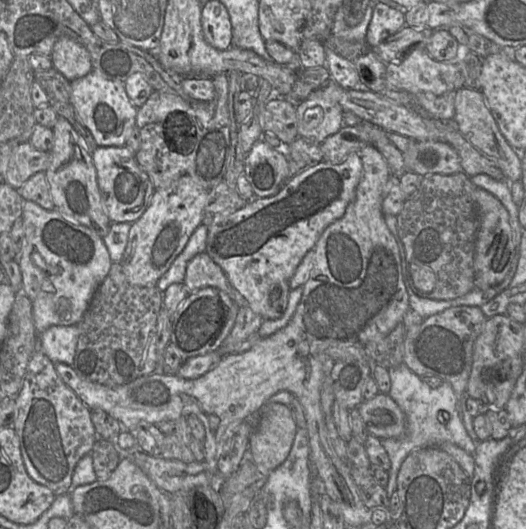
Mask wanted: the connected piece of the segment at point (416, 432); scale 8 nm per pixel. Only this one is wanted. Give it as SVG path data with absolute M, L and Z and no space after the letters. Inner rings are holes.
M404 364L388 369L388 372L391 379L391 389L388 395L396 402L406 417L406 431L401 437L380 439L390 459L390 469L387 471L389 479L385 487L390 496L392 493L396 493L399 469L411 452L423 448L439 447L444 442L450 442L473 456L480 440L473 440L469 436L460 417L459 396L448 382L431 388ZM442 412L448 414L448 421L443 418Z

